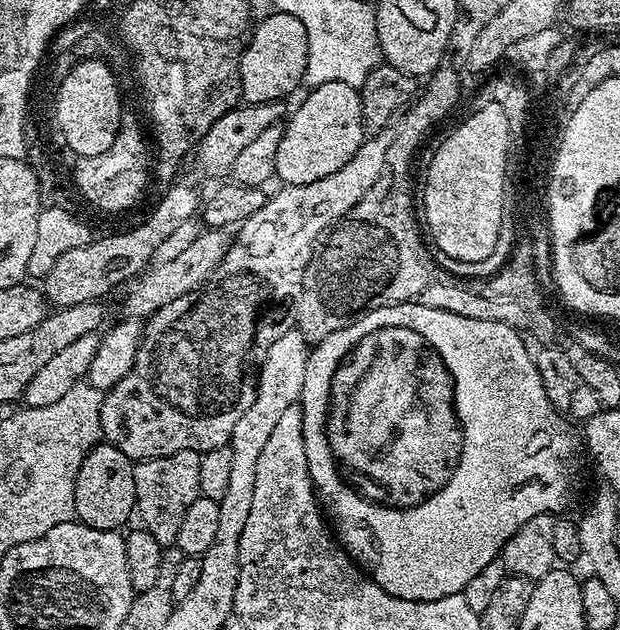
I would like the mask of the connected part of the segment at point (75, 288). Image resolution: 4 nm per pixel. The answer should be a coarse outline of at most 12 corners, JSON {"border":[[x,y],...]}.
{"border":[[170,184],[140,227],[65,253],[45,277],[59,309],[146,272],[201,198]]}

